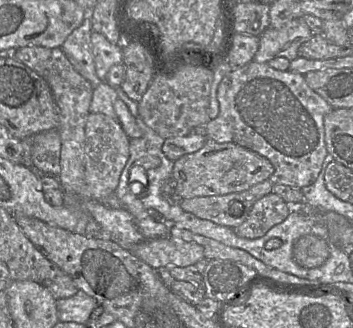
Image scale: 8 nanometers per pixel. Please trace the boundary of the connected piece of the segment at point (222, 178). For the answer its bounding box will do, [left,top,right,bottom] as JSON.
[173,138,273,199]

